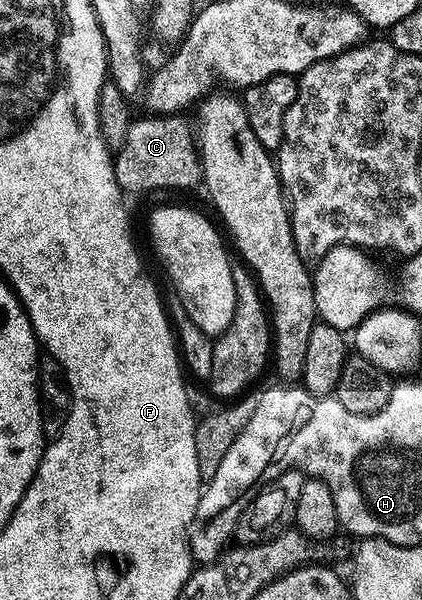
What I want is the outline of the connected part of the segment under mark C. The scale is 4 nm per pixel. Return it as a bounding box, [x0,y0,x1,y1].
[114,114,201,193]

